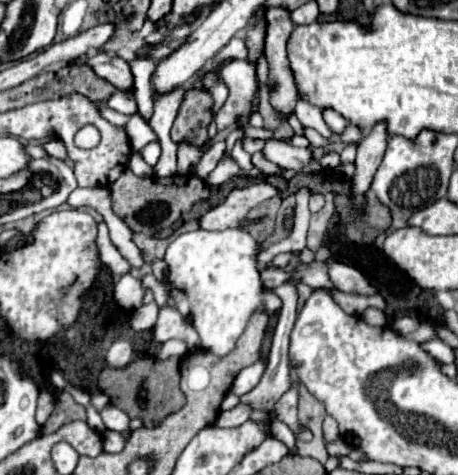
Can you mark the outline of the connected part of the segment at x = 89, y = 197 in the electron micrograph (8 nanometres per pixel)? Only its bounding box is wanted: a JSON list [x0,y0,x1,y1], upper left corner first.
[68,188,116,226]

